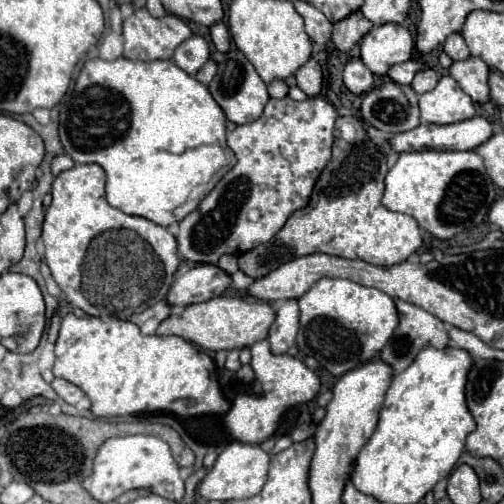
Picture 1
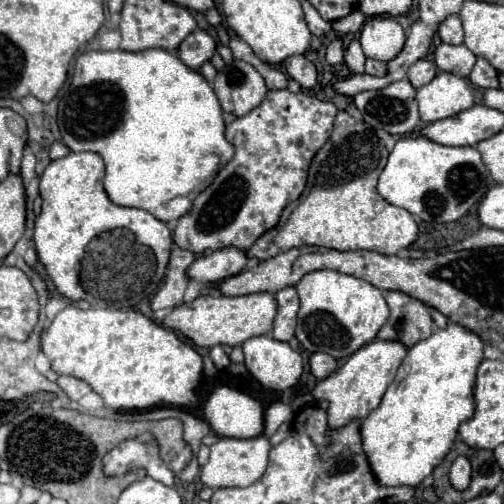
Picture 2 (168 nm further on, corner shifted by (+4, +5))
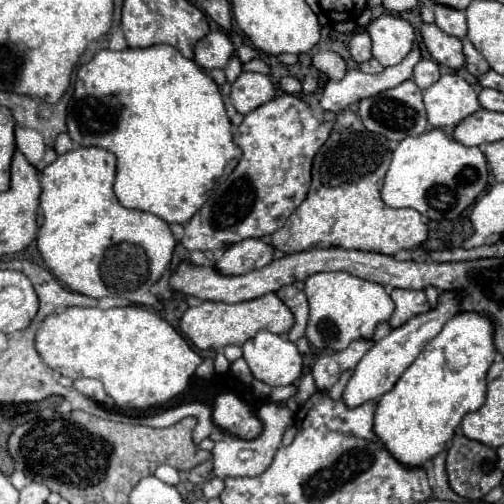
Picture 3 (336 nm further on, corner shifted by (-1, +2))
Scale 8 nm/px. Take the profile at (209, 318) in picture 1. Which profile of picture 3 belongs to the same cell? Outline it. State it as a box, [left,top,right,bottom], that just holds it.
[179,293,293,351]

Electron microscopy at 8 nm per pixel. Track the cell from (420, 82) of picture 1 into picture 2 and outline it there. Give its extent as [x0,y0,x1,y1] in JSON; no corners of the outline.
[408,60,436,88]

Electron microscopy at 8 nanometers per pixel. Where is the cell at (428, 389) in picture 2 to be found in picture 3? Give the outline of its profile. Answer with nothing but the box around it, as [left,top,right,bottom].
[375,313,495,467]

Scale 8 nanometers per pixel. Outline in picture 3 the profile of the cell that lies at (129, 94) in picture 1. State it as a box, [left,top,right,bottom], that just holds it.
[67,45,241,225]

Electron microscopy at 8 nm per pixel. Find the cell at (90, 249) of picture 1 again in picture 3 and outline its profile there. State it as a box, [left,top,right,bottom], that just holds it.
[37,147,175,312]

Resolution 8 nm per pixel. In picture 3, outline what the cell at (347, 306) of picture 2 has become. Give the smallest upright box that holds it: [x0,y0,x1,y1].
[305,271,395,351]

